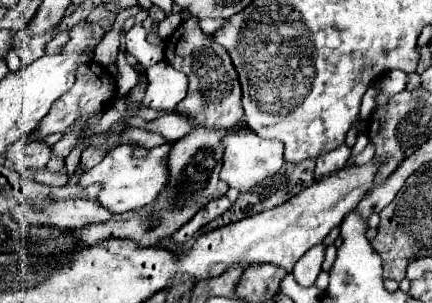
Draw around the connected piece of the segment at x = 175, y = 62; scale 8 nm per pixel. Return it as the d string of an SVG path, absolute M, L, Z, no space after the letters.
M197 18L183 20L181 26L167 38L165 60L173 68L185 72L189 78L189 92L177 104L175 114L189 114L199 126L207 128L231 128L243 120L241 84L237 70L225 48L213 40L213 34L205 34L199 28Z

